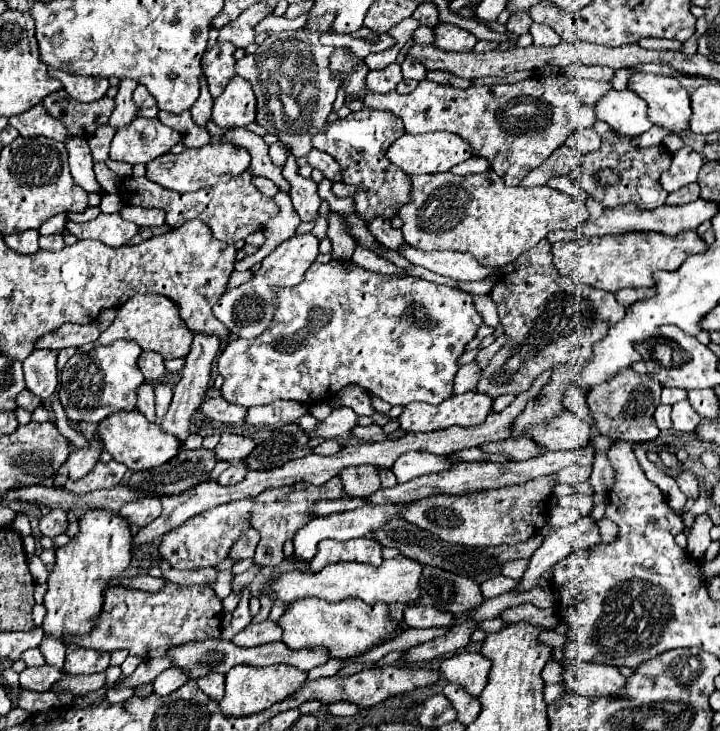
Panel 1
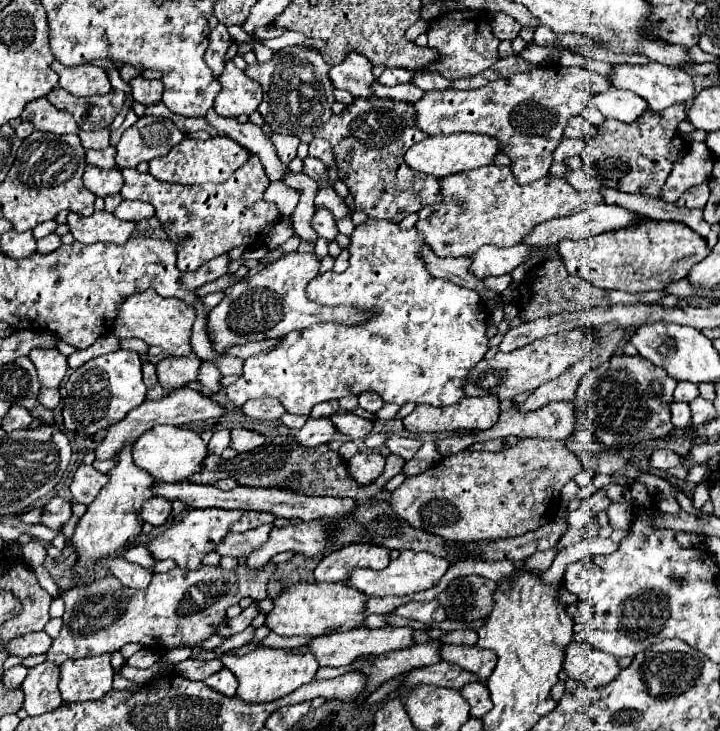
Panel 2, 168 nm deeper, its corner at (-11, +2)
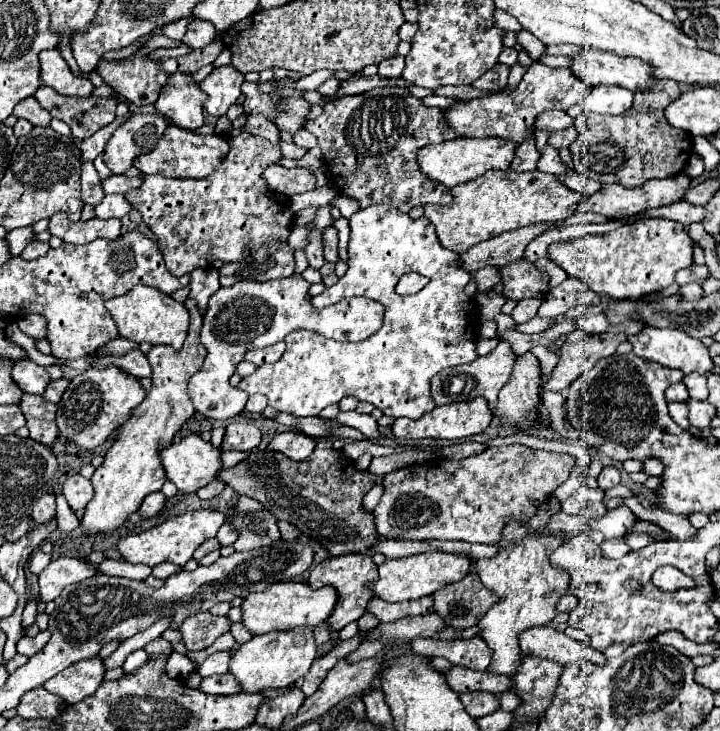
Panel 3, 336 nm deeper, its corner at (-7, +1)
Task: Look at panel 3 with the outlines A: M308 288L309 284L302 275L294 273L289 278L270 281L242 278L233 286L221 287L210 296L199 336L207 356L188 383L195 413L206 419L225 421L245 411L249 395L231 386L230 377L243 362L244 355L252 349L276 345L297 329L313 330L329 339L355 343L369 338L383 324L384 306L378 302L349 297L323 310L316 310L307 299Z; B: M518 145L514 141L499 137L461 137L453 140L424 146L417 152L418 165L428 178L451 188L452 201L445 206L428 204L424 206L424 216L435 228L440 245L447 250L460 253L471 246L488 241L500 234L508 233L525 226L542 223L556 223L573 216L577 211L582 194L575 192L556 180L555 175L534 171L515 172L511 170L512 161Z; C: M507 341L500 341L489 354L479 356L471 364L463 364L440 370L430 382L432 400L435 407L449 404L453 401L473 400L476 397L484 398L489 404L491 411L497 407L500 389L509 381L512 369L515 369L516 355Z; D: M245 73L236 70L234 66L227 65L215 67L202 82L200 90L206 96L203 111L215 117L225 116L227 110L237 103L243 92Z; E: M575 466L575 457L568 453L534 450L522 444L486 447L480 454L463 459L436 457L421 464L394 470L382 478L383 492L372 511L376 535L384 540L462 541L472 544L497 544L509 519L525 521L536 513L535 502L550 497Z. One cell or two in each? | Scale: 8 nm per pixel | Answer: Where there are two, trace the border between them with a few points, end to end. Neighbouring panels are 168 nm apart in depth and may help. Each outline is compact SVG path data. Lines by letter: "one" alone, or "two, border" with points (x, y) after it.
A: one
B: two, border (510, 170), (487, 169), (481, 175), (455, 185), (451, 189)
C: one
D: one
E: one

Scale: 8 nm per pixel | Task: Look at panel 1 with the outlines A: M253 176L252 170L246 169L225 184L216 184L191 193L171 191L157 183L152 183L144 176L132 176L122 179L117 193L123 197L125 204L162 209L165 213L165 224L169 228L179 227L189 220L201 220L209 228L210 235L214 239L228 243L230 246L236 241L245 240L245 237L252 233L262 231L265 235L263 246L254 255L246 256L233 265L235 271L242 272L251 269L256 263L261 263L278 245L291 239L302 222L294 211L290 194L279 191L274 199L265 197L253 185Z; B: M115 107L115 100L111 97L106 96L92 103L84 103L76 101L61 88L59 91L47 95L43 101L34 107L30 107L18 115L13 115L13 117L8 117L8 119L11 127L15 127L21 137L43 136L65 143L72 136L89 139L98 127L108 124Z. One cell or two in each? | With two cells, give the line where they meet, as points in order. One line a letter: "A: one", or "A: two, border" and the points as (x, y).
A: two, border (274, 199), (278, 210), (264, 224), (262, 230)
B: two, border (41, 102), (42, 106), (50, 114), (62, 122), (71, 136)

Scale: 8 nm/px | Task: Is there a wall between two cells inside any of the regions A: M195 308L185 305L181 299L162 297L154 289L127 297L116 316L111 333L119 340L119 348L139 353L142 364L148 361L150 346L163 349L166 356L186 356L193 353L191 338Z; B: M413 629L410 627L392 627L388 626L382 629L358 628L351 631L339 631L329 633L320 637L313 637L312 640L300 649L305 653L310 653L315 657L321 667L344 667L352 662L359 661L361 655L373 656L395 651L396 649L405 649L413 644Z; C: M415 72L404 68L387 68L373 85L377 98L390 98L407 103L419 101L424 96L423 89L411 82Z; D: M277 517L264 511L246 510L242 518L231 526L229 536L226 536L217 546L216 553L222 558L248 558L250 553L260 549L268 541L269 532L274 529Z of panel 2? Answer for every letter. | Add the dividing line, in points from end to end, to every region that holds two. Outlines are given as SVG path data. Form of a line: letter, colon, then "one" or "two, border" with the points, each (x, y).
A: two, border (119, 340), (134, 336), (141, 338), (149, 346)
B: one
C: two, border (377, 82), (389, 86), (411, 82)
D: two, border (273, 524), (270, 522), (260, 523), (242, 532), (231, 532)

